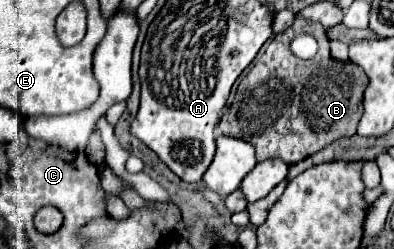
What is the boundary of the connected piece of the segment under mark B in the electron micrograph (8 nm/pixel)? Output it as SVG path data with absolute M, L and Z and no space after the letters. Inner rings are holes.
M297 18L291 28L273 38L265 54L241 80L235 102L219 122L219 132L255 144L259 160L279 156L287 164L297 164L327 144L357 132L365 88L367 76L363 68L331 58L325 28L317 22ZM299 34L311 34L319 42L315 58L299 60L291 54L289 44Z

